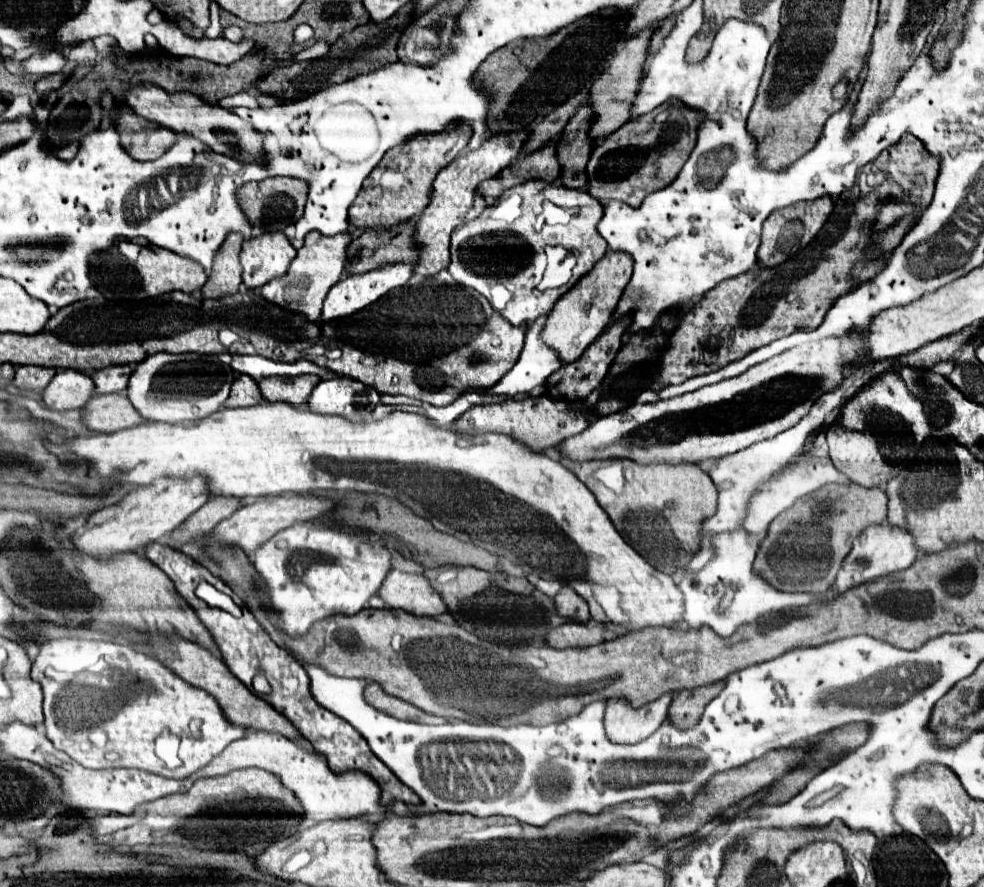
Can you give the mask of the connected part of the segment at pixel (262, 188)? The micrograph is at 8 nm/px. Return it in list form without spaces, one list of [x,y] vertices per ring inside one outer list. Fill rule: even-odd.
[[[267,178],[261,182],[247,182],[239,188],[239,206],[243,210],[243,214],[247,216],[247,220],[251,222],[251,226],[261,228],[261,230],[269,230],[269,226],[289,226],[295,224],[295,220],[299,220],[303,216],[303,208],[307,202],[307,186],[303,186],[303,182],[299,180],[291,180],[291,178]]]

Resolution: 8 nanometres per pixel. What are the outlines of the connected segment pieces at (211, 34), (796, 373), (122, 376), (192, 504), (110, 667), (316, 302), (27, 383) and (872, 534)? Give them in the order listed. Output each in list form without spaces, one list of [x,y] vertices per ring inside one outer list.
[[[213,1],[210,5],[210,25],[205,31],[205,37],[216,39],[223,35],[223,29],[220,24],[220,6]]]
[[[825,338],[819,342],[809,342],[785,350],[783,354],[765,360],[741,376],[717,382],[713,386],[705,386],[691,394],[683,394],[671,400],[659,400],[653,404],[633,404],[621,412],[603,416],[589,424],[581,434],[559,442],[555,448],[563,458],[573,462],[585,460],[607,460],[607,458],[627,458],[637,464],[699,464],[707,458],[721,458],[743,450],[759,440],[773,438],[779,432],[795,426],[811,406],[833,388],[841,386],[843,382],[843,364],[853,364],[859,358],[859,348],[853,344],[845,344],[839,338]]]
[[[109,366],[103,370],[95,370],[91,374],[95,390],[101,394],[107,392],[123,392],[127,386],[127,380],[131,376],[133,366]]]
[[[159,478],[151,486],[129,490],[119,504],[101,508],[87,518],[87,524],[77,528],[69,540],[71,546],[83,554],[99,560],[107,560],[121,552],[137,552],[143,554],[147,544],[161,540],[165,534],[175,530],[179,522],[185,522],[195,510],[199,510],[209,500],[207,488],[201,478],[191,480],[175,480],[175,478]]]
[[[87,638],[47,640],[33,660],[31,678],[43,686],[47,738],[85,768],[139,768],[183,780],[245,734],[241,726],[231,726],[223,718],[211,694],[187,684],[159,660],[137,652],[129,644]]]
[[[315,232],[307,234],[305,246],[297,252],[297,258],[291,262],[289,272],[283,278],[275,278],[275,282],[269,282],[267,286],[263,286],[259,296],[265,298],[267,302],[277,304],[283,310],[305,316],[309,322],[319,320],[323,300],[325,300],[329,288],[341,278],[343,268],[347,264],[345,248],[349,242],[351,240],[347,240],[345,236],[339,236],[339,234],[331,236],[331,238],[327,238],[323,234],[315,234]]]
[[[17,366],[17,370],[15,370],[15,384],[17,384],[17,388],[23,388],[23,390],[29,388],[29,390],[41,392],[51,382],[55,372],[57,372],[55,368]]]
[[[887,522],[879,524],[879,526],[869,526],[859,540],[853,542],[851,552],[847,554],[839,574],[837,574],[837,590],[843,594],[851,588],[851,574],[879,574],[879,576],[887,576],[891,572],[899,572],[909,568],[917,558],[917,550],[913,544],[913,536],[907,530],[901,528],[891,528]]]

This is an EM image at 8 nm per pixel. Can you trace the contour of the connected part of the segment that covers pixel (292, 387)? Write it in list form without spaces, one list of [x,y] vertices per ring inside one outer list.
[[[297,376],[297,378],[261,378],[259,392],[267,402],[287,402],[291,406],[303,406],[305,398],[317,386],[319,378],[315,376]]]

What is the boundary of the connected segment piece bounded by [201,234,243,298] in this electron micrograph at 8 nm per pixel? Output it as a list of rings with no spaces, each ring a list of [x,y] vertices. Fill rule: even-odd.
[[[231,234],[231,238],[227,238],[227,242],[223,244],[223,250],[219,250],[219,258],[215,258],[215,266],[207,284],[201,288],[203,298],[223,298],[239,292],[241,244],[243,244],[243,238],[239,238],[239,234]]]

